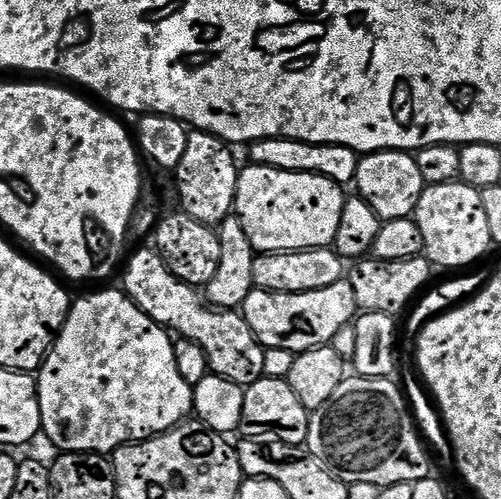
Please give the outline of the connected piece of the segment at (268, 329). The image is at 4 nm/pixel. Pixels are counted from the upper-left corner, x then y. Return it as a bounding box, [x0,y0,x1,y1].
[242,279,358,354]

